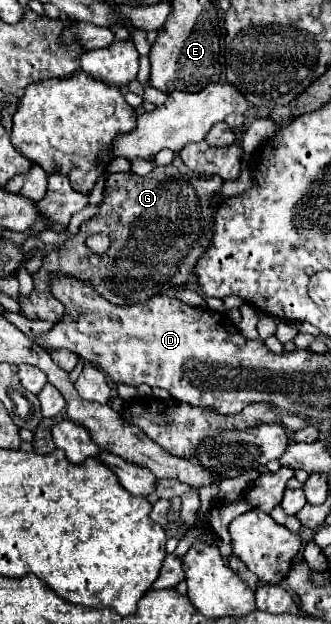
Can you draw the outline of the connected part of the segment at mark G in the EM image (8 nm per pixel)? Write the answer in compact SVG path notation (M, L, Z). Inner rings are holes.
M180 158L168 166L154 168L148 176L122 172L110 174L100 212L80 226L80 232L66 242L64 250L46 256L44 266L34 276L34 290L28 296L18 294L20 314L28 320L58 322L64 308L54 296L50 296L46 278L52 272L82 270L78 260L88 260L88 278L100 278L100 294L120 306L146 302L156 294L188 284L200 258L212 244L216 218L212 198L220 192L222 184L224 180L218 176L190 174ZM90 234L108 234L110 248L100 256L88 254L84 242Z

